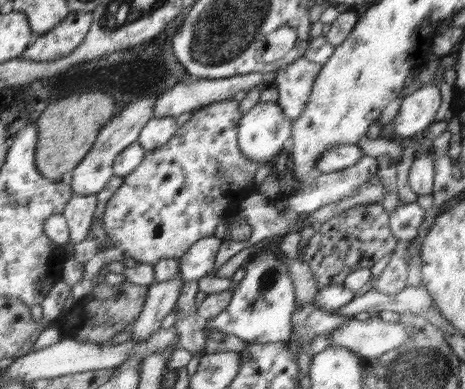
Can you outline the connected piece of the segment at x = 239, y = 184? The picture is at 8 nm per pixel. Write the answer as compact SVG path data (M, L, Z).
M223 100L220 102L211 103L199 110L193 112L189 118L189 123L178 127L177 133L169 139L168 143L161 145L152 150L146 150L143 161L132 171L129 175L123 178L123 183L113 194L113 197L107 202L104 214L102 215L102 226L105 233L108 235L108 240L112 243L111 247L115 249L123 249L128 259L135 259L139 264L151 264L155 265L161 258L180 258L196 241L199 241L203 237L213 236L215 233L215 227L231 216L231 214L238 210L242 201L251 194L254 190L251 189L252 183L257 173L257 170L262 166L261 162L251 161L248 157L245 157L244 153L238 148L237 143L237 128L242 118L242 113L239 111L240 101L235 100Z

